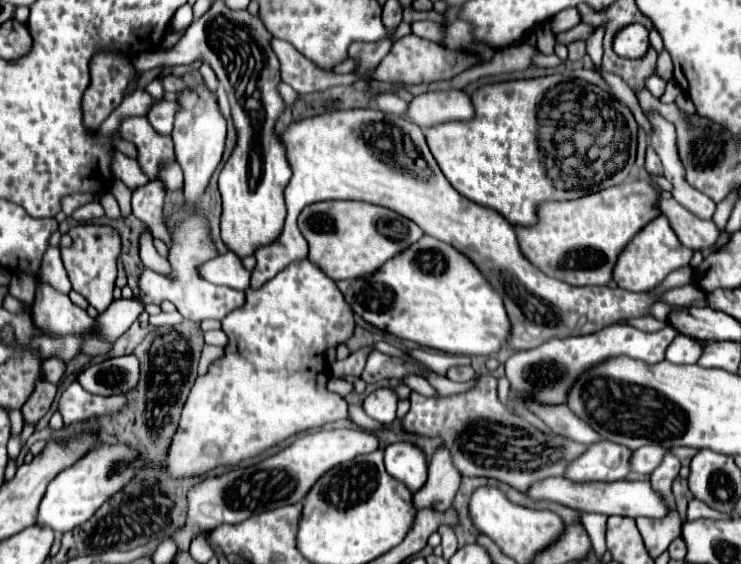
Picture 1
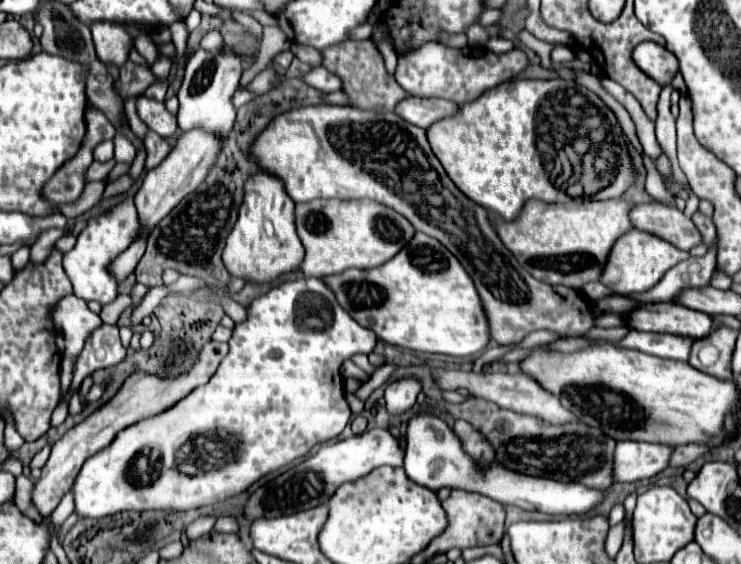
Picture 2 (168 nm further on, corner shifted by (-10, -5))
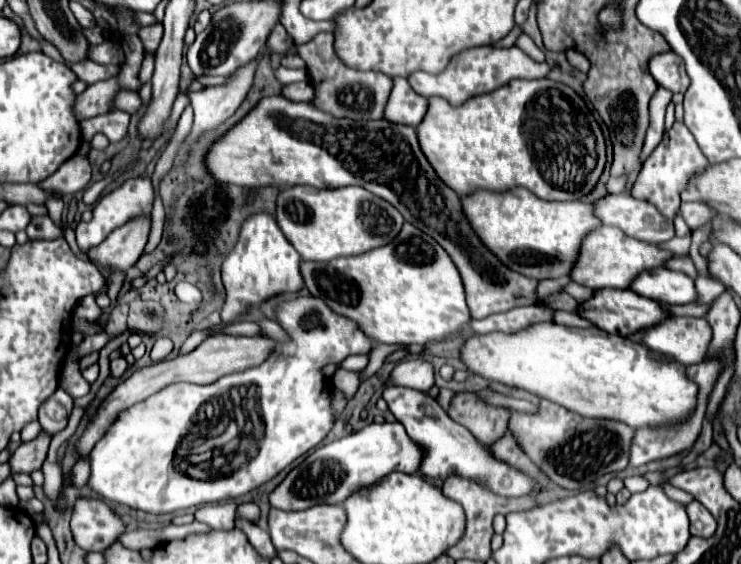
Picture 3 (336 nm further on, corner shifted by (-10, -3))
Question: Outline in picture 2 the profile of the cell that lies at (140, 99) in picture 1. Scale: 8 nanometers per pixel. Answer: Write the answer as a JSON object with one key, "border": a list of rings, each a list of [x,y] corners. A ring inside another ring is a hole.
{"border":[[[101,142],[95,150],[93,150],[93,158],[97,162],[109,162],[113,158],[113,142]]]}

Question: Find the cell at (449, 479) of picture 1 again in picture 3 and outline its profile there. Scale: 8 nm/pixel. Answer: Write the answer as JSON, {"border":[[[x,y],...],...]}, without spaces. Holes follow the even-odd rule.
{"border":[[[463,392],[455,394],[451,400],[451,406],[447,414],[465,426],[481,444],[493,446],[497,440],[501,440],[507,432],[507,416],[509,410],[505,408],[493,408],[481,402],[475,394]]]}

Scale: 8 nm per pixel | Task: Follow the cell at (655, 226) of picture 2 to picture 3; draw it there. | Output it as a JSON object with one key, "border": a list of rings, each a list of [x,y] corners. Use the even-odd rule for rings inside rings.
{"border":[[[611,194],[595,204],[595,216],[603,224],[621,228],[627,236],[643,242],[669,242],[675,238],[675,226],[653,204],[637,200],[631,194]]]}

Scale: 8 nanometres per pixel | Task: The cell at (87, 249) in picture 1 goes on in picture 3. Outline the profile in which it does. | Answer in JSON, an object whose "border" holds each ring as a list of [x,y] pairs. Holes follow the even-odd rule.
{"border":[[[131,178],[131,180],[127,180],[123,186],[119,186],[117,190],[113,190],[109,194],[105,194],[93,206],[91,222],[79,222],[77,224],[77,228],[75,228],[77,246],[85,252],[99,246],[107,238],[107,234],[111,234],[115,228],[123,226],[127,220],[131,220],[131,216],[150,213],[153,207],[153,198],[155,198],[155,194],[153,194],[153,184],[151,184],[149,178]]]}

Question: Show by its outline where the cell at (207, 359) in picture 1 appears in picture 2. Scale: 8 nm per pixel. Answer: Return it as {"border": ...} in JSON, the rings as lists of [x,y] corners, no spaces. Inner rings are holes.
{"border":[[[209,340],[203,346],[203,352],[199,352],[199,358],[195,362],[195,366],[189,370],[189,374],[179,374],[179,378],[155,378],[153,374],[143,374],[143,372],[133,372],[119,388],[119,392],[101,408],[97,408],[93,414],[89,414],[81,424],[73,426],[63,438],[59,438],[53,444],[51,456],[41,472],[41,478],[37,480],[35,488],[33,488],[33,504],[37,506],[39,512],[45,512],[45,516],[49,516],[61,502],[63,494],[67,494],[71,490],[71,484],[75,484],[75,478],[79,476],[79,470],[83,466],[83,462],[97,454],[99,450],[103,450],[105,446],[111,444],[111,440],[115,438],[115,434],[127,426],[131,426],[133,422],[139,422],[147,416],[159,414],[163,410],[167,410],[169,406],[173,406],[177,400],[181,400],[183,396],[187,396],[193,388],[205,384],[215,370],[219,368],[221,360],[227,356],[229,346]]]}

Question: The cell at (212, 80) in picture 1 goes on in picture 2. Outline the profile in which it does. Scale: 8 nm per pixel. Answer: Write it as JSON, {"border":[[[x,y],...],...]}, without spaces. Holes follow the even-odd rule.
{"border":[[[212,30],[208,32],[201,40],[200,46],[210,52],[219,52],[224,48],[223,38],[219,30]]]}

